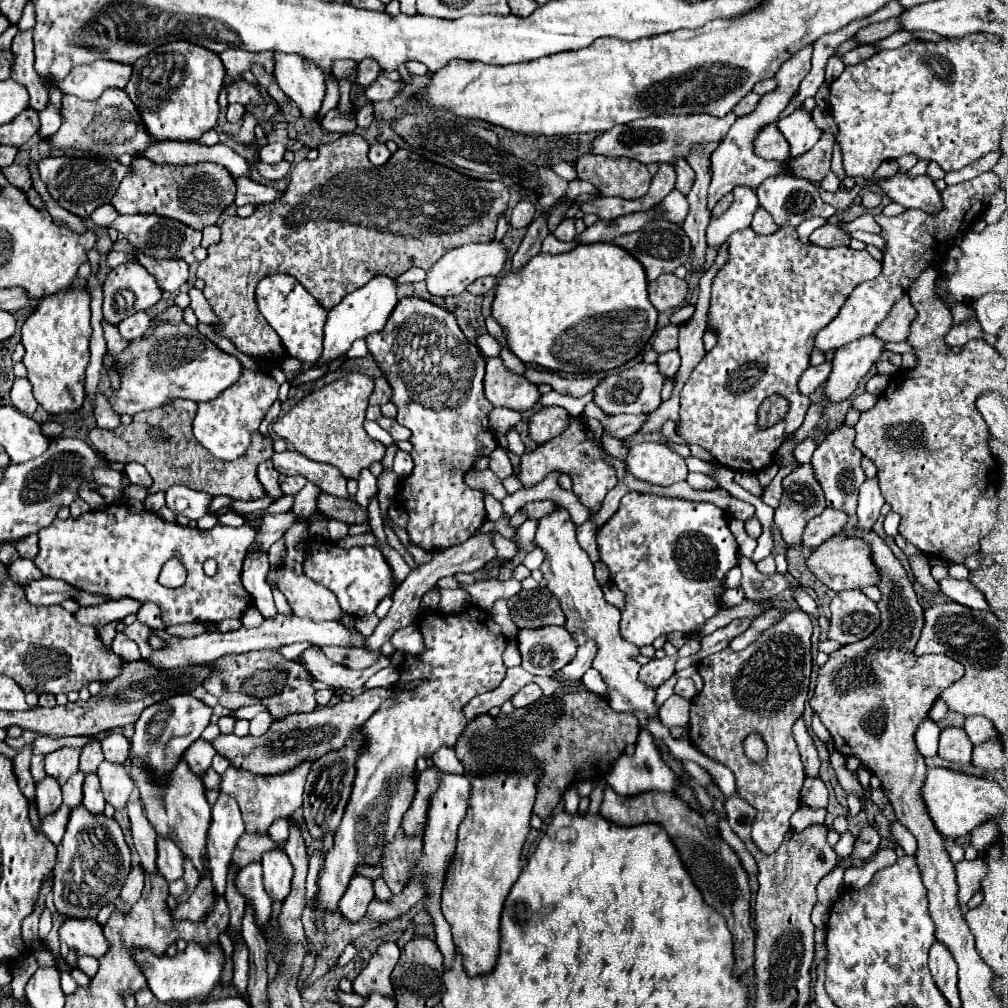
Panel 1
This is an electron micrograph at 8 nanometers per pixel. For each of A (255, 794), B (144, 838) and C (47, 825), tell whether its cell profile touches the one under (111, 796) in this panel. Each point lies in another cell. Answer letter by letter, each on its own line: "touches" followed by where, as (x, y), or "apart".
A: apart
B: touches (129, 795)
C: apart

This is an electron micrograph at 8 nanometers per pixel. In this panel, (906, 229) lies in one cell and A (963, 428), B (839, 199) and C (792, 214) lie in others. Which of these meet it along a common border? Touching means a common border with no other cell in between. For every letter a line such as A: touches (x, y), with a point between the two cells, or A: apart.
A: touches (920, 275)
B: apart
C: apart

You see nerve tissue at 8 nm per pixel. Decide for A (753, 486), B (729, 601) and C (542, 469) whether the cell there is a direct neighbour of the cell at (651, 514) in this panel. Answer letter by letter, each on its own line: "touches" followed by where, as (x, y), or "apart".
A: apart
B: touches (722, 601)
C: touches (596, 544)

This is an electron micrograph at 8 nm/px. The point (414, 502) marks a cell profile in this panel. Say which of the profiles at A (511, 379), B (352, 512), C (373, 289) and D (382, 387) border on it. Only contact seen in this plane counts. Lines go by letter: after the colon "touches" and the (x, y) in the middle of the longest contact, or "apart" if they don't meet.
A: touches (483, 386)
B: apart
C: touches (385, 323)
D: touches (390, 387)

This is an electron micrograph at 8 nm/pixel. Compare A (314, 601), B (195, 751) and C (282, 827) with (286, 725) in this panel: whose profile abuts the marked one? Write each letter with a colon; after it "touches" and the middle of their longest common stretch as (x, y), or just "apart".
A: apart
B: touches (214, 747)
C: apart

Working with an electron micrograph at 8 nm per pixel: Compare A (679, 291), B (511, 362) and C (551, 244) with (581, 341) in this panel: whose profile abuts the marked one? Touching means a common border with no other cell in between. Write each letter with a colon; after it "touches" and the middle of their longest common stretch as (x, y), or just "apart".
A: touches (650, 300)
B: touches (516, 356)
C: touches (560, 252)

